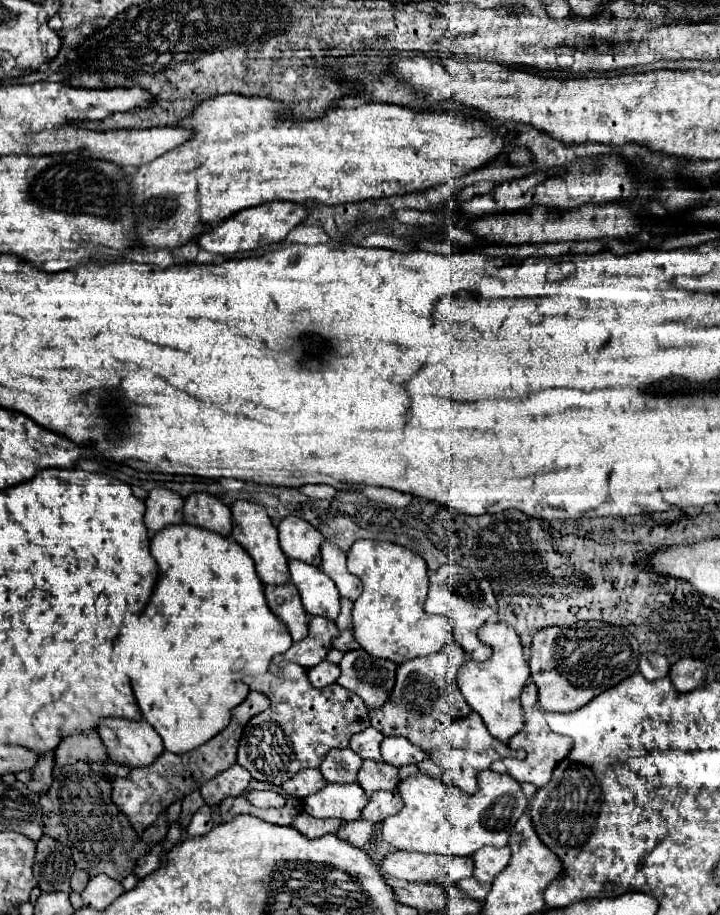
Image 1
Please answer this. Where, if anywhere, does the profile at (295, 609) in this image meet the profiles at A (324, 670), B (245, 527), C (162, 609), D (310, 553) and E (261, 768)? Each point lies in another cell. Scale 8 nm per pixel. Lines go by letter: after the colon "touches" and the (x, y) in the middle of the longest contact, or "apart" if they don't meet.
A: apart
B: touches (276, 584)
C: touches (276, 615)
D: apart
E: apart

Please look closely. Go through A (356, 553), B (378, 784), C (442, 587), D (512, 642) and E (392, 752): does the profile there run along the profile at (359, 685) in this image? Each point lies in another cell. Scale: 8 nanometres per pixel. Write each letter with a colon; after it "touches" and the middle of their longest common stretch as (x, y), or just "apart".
A: touches (378, 657)
B: apart
C: apart
D: apart
E: apart

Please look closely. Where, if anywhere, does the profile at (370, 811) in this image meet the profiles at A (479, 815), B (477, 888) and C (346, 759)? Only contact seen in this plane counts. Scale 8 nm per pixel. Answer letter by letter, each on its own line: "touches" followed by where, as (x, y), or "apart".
A: touches (399, 810)
B: apart
C: apart

